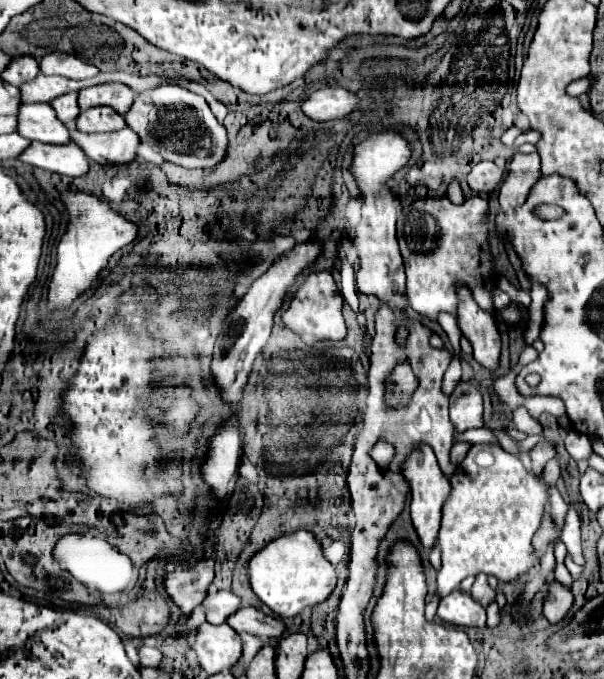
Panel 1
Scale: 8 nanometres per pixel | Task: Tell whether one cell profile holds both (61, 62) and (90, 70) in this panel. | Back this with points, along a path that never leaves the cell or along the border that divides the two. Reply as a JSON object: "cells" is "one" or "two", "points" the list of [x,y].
{"cells":"one","points":[[76,68]]}

